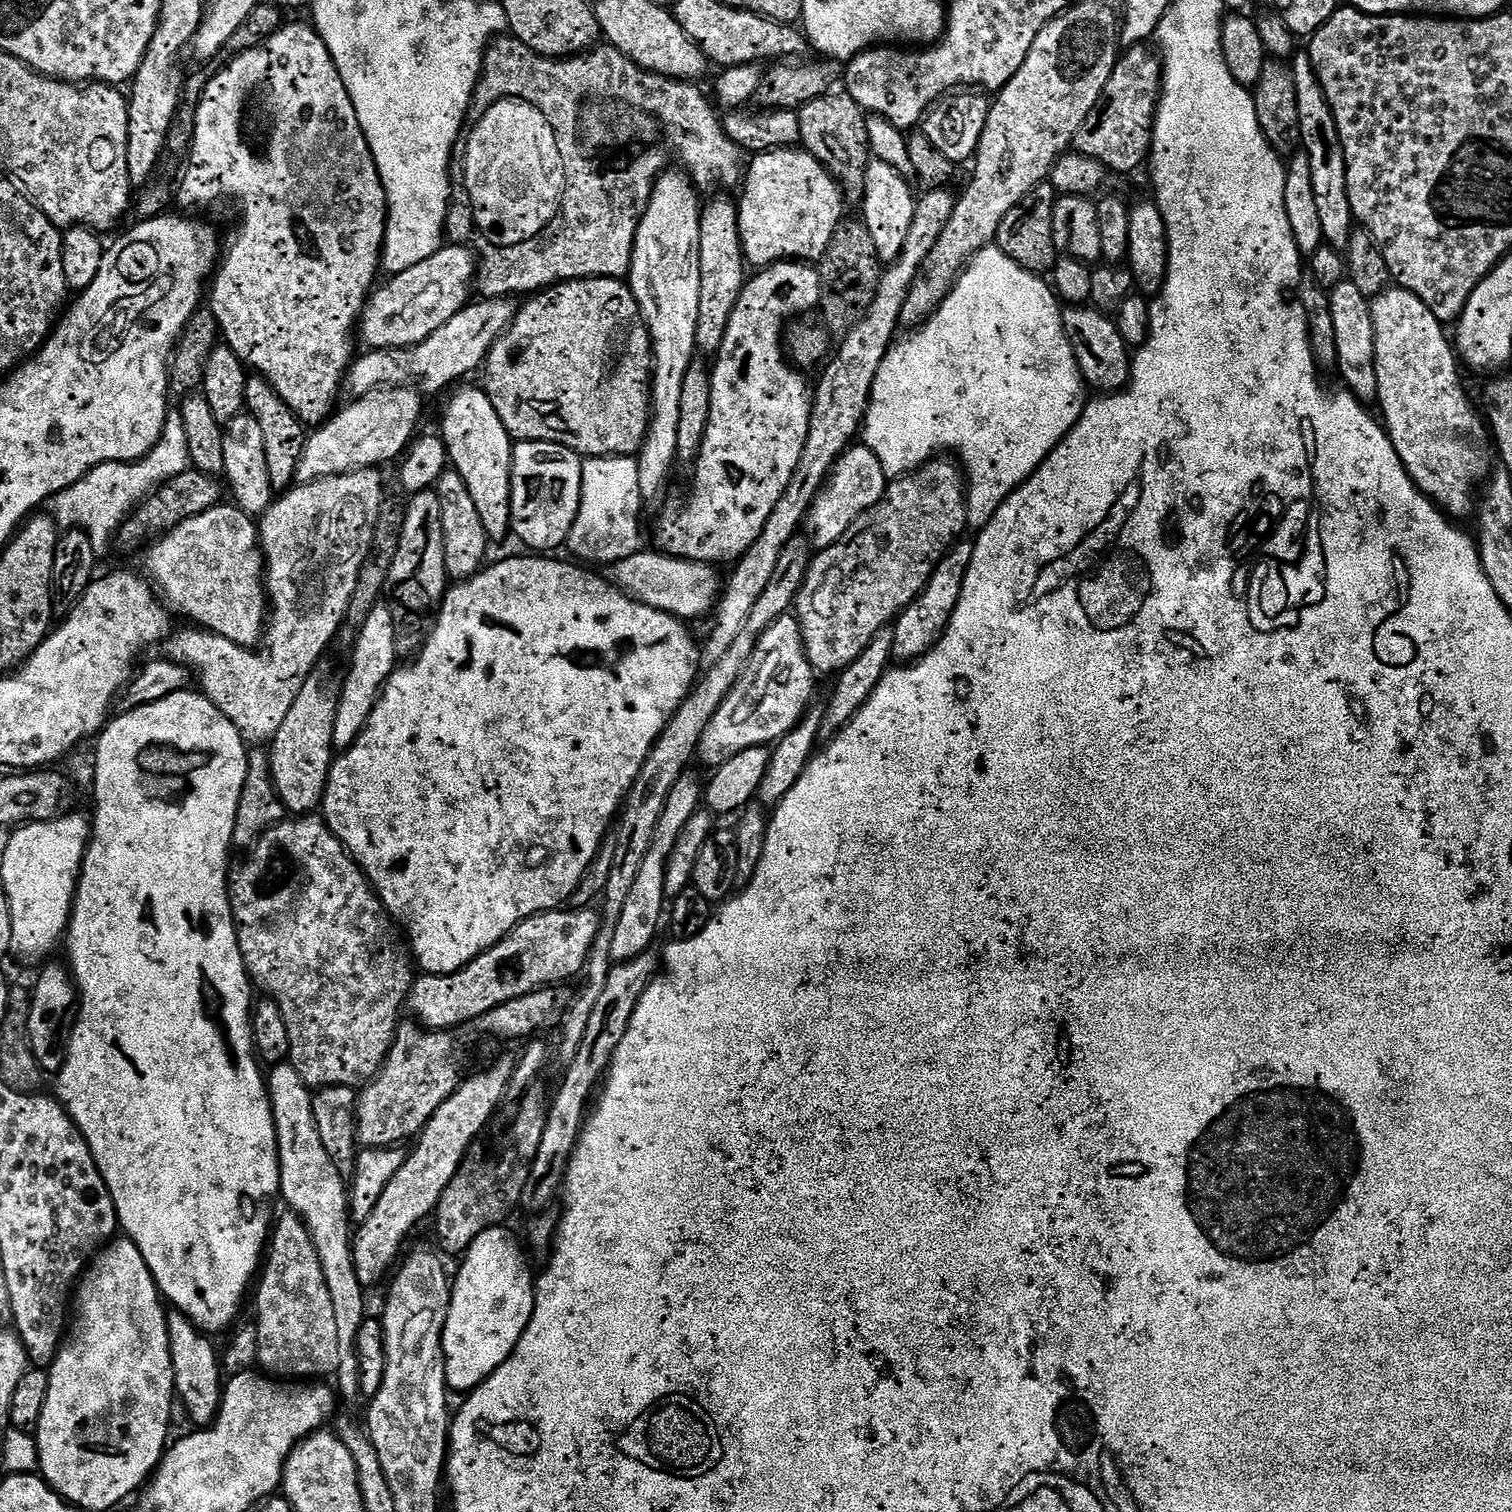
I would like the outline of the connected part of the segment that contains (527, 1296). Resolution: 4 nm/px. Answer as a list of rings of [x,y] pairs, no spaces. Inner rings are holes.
[[[493,1226],[477,1231],[474,1242],[466,1250],[468,1256],[452,1284],[452,1301],[444,1323],[440,1345],[444,1347],[444,1378],[453,1393],[467,1394],[490,1374],[502,1368],[512,1358],[514,1349],[519,1348],[520,1339],[528,1329],[536,1305],[536,1281],[534,1272],[528,1269],[528,1260],[508,1226]]]

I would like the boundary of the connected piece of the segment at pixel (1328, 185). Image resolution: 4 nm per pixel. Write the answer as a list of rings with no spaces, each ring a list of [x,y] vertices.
[[[1307,54],[1291,57],[1294,86],[1298,90],[1298,122],[1300,123],[1300,142],[1302,151],[1308,155],[1310,175],[1314,181],[1314,199],[1322,222],[1324,244],[1337,250],[1347,249],[1354,229],[1354,217],[1350,206],[1350,194],[1346,186],[1346,154],[1330,102],[1318,82],[1318,74]]]

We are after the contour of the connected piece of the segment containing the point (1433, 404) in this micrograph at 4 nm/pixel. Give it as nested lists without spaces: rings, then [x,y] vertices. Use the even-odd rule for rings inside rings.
[[[1389,286],[1371,301],[1371,305],[1378,370],[1376,400],[1384,411],[1382,423],[1388,437],[1392,439],[1394,450],[1416,487],[1449,517],[1468,516],[1471,512],[1473,515],[1478,504],[1478,489],[1494,471],[1494,436],[1485,417],[1476,413],[1476,408],[1460,381],[1461,365],[1458,363],[1453,341],[1449,333],[1448,336],[1444,333],[1445,325],[1429,310],[1426,302],[1422,302],[1420,296],[1407,292],[1405,288]]]

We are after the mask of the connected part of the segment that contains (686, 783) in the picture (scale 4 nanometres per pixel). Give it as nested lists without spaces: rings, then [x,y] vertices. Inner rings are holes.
[[[685,774],[674,782],[674,790],[670,792],[670,798],[666,800],[666,810],[662,812],[662,818],[658,820],[658,830],[654,832],[654,842],[650,842],[650,854],[646,854],[646,859],[642,862],[642,867],[638,869],[638,878],[634,881],[634,887],[630,889],[630,895],[626,897],[626,906],[622,906],[622,914],[618,914],[618,926],[614,926],[614,943],[610,945],[610,954],[613,961],[623,962],[632,960],[635,956],[642,955],[649,951],[656,940],[656,930],[660,926],[660,915],[666,912],[666,897],[664,887],[666,886],[666,866],[674,846],[678,842],[678,834],[682,834],[682,826],[690,822],[690,818],[702,804],[702,780],[693,774]]]

